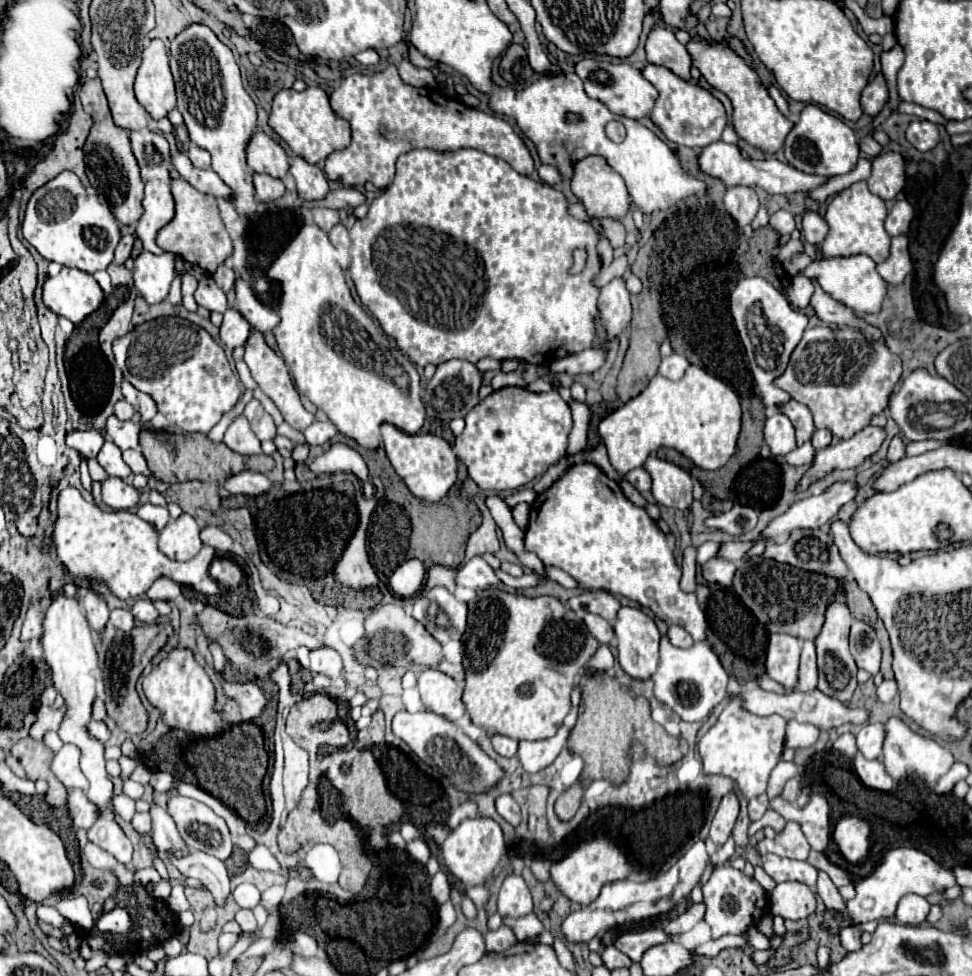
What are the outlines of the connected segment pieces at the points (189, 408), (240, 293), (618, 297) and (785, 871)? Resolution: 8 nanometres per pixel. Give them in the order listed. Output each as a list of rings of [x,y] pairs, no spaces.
[[[164,316],[144,322],[114,342],[114,356],[124,378],[150,394],[158,412],[178,430],[208,434],[240,398],[240,378],[232,372],[222,346],[188,320]]]
[[[236,280],[236,300],[238,300],[238,310],[246,316],[246,320],[256,328],[256,330],[262,330],[262,332],[270,332],[278,326],[280,322],[280,316],[264,306],[254,288],[250,284],[246,284],[244,280]]]
[[[622,278],[612,280],[608,286],[600,290],[598,312],[602,318],[602,326],[606,328],[604,342],[612,342],[620,332],[624,332],[630,324],[630,292]]]
[[[768,853],[762,856],[762,866],[774,882],[796,880],[796,882],[802,882],[802,884],[808,884],[808,886],[816,884],[818,872],[808,862],[792,860],[792,858],[780,858],[778,854]]]

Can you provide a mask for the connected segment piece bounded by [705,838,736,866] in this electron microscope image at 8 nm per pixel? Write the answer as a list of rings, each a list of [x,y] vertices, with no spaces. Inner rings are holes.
[[[730,838],[722,848],[716,847],[710,839],[707,839],[705,843],[710,860],[712,860],[712,864],[716,864],[716,866],[724,864],[724,862],[734,854],[734,848],[736,848],[736,844],[734,844],[732,838]]]

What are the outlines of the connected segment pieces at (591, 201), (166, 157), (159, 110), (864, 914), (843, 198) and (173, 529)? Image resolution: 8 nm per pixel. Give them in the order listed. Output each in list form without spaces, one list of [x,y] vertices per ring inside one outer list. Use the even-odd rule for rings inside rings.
[[[584,158],[576,166],[576,172],[574,172],[574,178],[572,178],[572,192],[584,204],[586,214],[590,218],[590,224],[594,226],[594,230],[598,234],[598,246],[596,248],[598,248],[598,254],[600,254],[602,264],[610,264],[612,262],[612,246],[610,246],[608,238],[602,236],[600,222],[604,218],[622,220],[626,216],[628,208],[630,208],[630,198],[628,198],[628,192],[626,192],[626,186],[624,186],[622,176],[620,174],[614,174],[610,170],[610,166],[606,166],[606,162],[602,162],[602,158]]]
[[[138,130],[132,132],[132,152],[138,160],[140,172],[142,172],[142,180],[146,184],[144,190],[144,214],[136,224],[136,236],[142,240],[144,250],[152,252],[152,254],[162,254],[164,250],[156,244],[156,232],[166,226],[172,218],[174,218],[174,200],[170,194],[170,148],[168,148],[168,140],[162,134],[154,134],[150,130]]]
[[[146,40],[142,64],[134,82],[136,100],[146,112],[160,120],[176,108],[176,90],[168,66],[168,52],[162,40]]]
[[[894,848],[884,854],[880,864],[874,868],[874,872],[854,884],[856,896],[846,902],[844,910],[826,910],[822,926],[830,932],[836,934],[844,926],[860,926],[870,920],[892,920],[898,900],[904,894],[918,894],[918,896],[928,896],[932,892],[942,892],[956,885],[955,876],[952,870],[940,868],[930,856],[916,848]]]
[[[856,182],[850,188],[836,194],[826,210],[826,222],[828,222],[828,234],[820,246],[822,256],[836,258],[836,256],[856,256],[866,254],[876,264],[884,262],[890,254],[890,236],[884,230],[886,220],[886,204],[882,198],[872,194],[866,186],[866,182]]]
[[[182,514],[180,518],[170,520],[160,532],[160,550],[170,560],[190,560],[200,552],[200,548],[200,526],[190,514]]]

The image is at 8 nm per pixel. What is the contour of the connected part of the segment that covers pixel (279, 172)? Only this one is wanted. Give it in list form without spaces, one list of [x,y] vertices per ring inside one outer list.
[[[262,130],[254,132],[254,138],[250,140],[246,154],[248,166],[256,174],[270,174],[274,178],[284,178],[288,174],[288,154],[276,140],[272,140]]]

